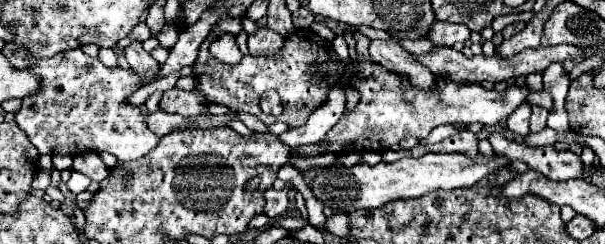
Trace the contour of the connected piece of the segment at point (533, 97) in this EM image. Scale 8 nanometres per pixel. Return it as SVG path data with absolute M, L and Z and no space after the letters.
M545 90L541 92L532 92L529 94L527 102L530 105L540 105L544 107L548 112L553 109L553 99L548 92L545 92Z

